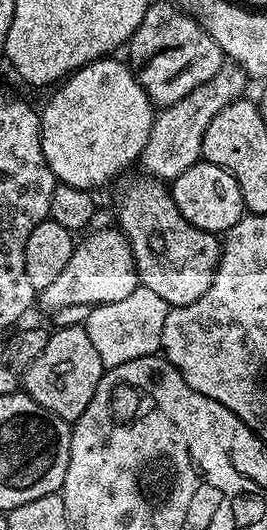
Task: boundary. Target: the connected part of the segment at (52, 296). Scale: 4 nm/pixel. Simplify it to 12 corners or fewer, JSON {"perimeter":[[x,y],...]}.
{"perimeter":[[95,228],[56,283],[37,294],[52,315],[118,303],[140,285],[121,228]]}

